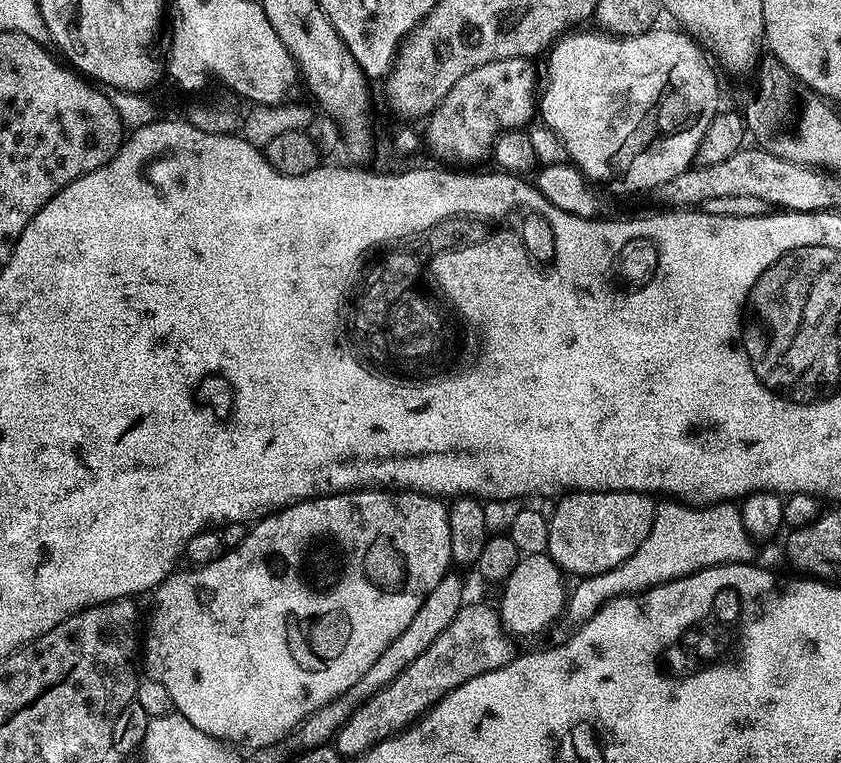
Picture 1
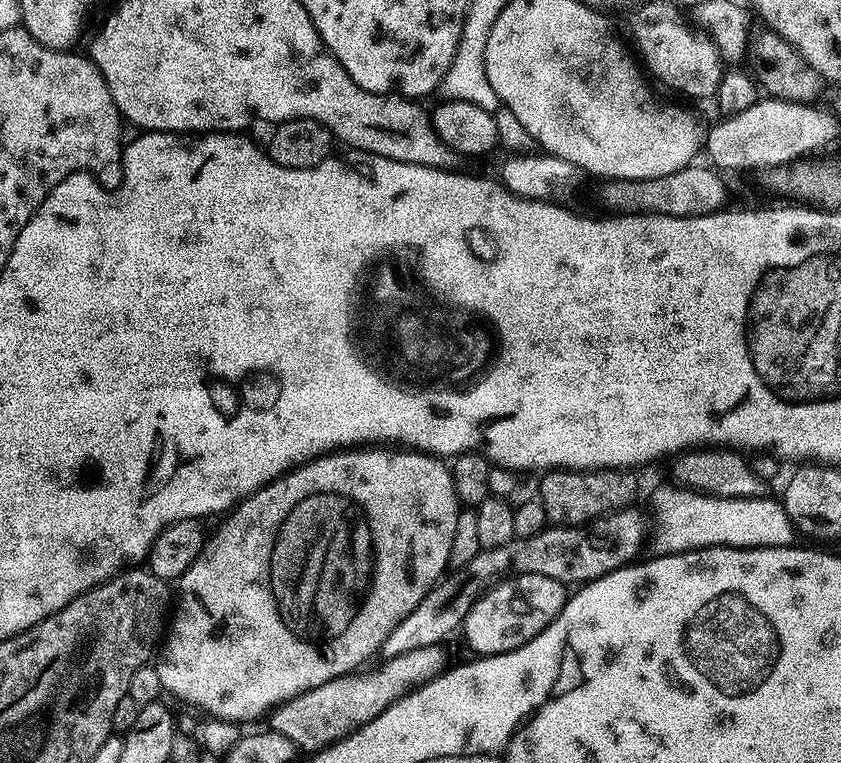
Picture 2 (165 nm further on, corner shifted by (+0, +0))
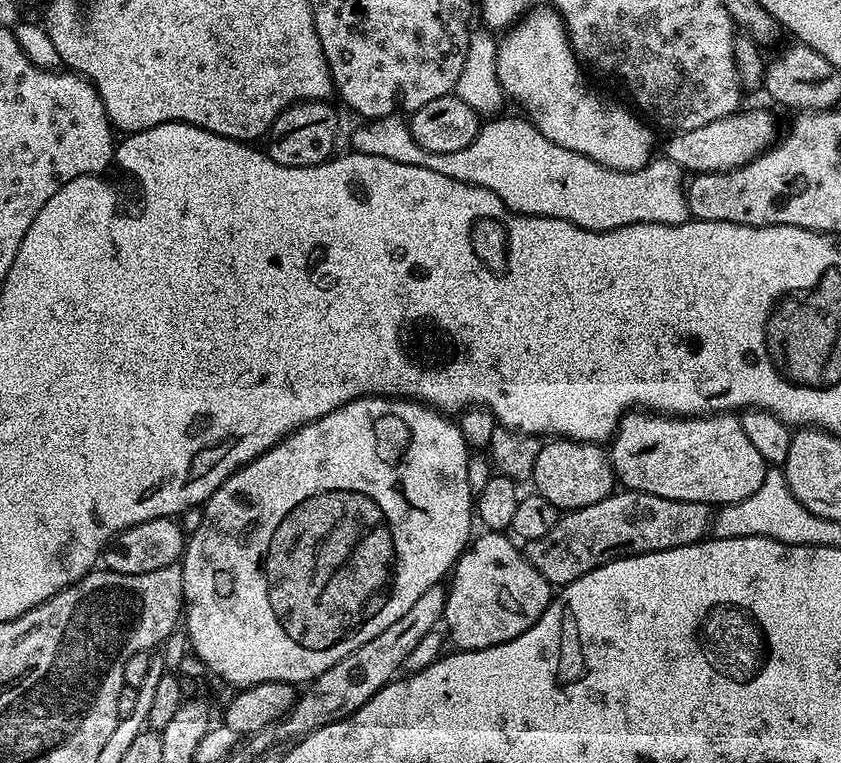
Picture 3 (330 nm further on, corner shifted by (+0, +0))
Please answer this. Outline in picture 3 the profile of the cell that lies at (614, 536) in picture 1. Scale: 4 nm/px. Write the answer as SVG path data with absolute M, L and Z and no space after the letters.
M552 438L541 443L538 459L534 461L534 470L530 477L535 495L546 498L546 502L554 502L554 506L561 510L571 510L582 506L594 506L594 502L602 502L617 487L618 481L609 453L604 452L599 443L586 440L570 440L567 438Z

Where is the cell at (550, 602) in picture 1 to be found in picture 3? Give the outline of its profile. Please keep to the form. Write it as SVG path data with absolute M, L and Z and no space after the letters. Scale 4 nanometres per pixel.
M487 531L482 534L456 561L444 604L444 618L456 644L454 646L459 651L486 649L518 638L526 630L530 630L534 622L540 620L540 616L554 599L553 585L526 559L519 543L513 544L505 533Z

